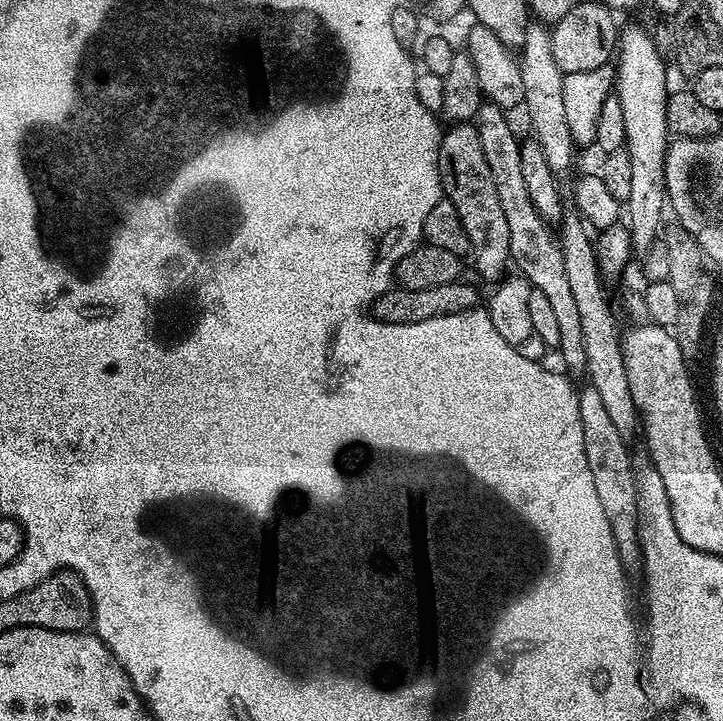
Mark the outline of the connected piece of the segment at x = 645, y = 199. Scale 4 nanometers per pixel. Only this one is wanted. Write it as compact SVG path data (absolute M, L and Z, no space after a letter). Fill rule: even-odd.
M628 28L619 33L618 36L618 60L616 64L616 87L614 95L622 102L622 114L626 117L626 138L624 143L630 158L631 165L631 191L626 201L626 227L632 235L632 247L637 253L643 254L648 247L657 243L661 235L660 223L664 220L664 208L666 212L666 201L668 191L664 174L665 156L668 153L670 133L666 122L666 102L670 95L668 88L668 72L664 69L661 58L650 40L649 34L638 28Z

